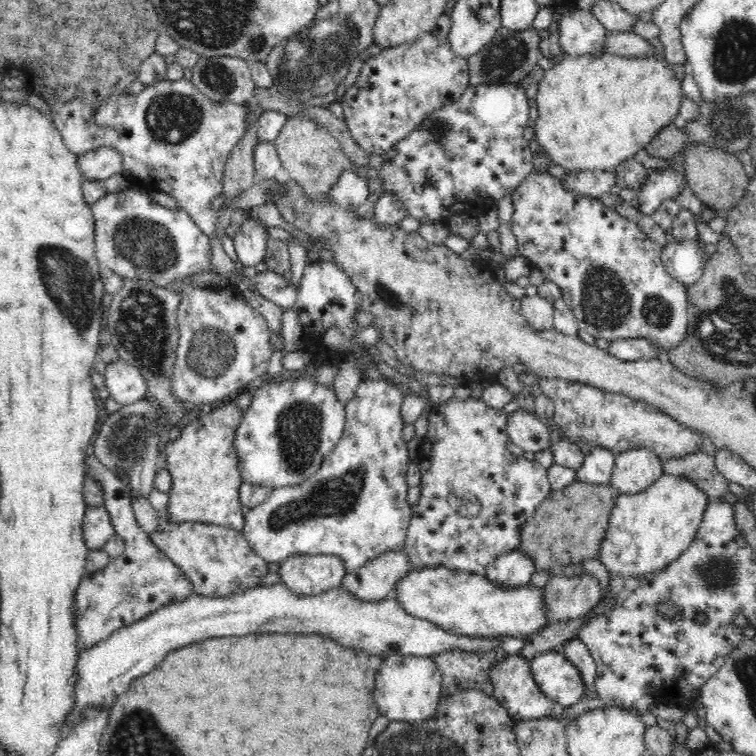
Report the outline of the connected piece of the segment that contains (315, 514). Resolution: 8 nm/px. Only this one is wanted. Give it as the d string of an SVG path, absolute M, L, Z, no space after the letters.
M381 377L363 380L354 398L345 404L343 436L324 458L322 466L302 484L273 489L262 504L249 510L240 531L251 549L266 563L284 562L288 557L303 553L322 553L342 559L346 573L350 573L366 566L380 554L405 548L413 506L407 501L406 471L412 460L408 457L408 445L402 439L405 426L400 414L403 398L396 384Z

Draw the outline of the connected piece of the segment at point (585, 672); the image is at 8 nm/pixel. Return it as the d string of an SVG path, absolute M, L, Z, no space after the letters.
M578 638L565 641L562 645L556 646L554 651L558 652L568 662L571 662L579 671L585 684L583 698L588 700L592 694L596 694L596 663L588 650L588 647Z

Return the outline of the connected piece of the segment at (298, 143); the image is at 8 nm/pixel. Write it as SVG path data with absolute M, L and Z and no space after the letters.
M304 116L287 117L274 141L281 158L281 166L288 170L292 180L303 188L304 194L313 200L327 196L339 176L348 167L349 160L340 142L326 127Z

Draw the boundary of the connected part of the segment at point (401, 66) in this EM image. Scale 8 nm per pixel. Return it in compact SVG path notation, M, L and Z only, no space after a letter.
M422 33L414 42L382 49L364 61L355 83L342 97L344 120L358 146L369 154L383 155L428 115L456 102L470 86L469 76L467 58L452 52L447 38Z

